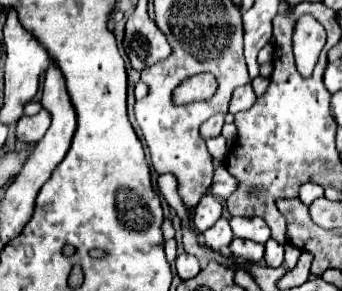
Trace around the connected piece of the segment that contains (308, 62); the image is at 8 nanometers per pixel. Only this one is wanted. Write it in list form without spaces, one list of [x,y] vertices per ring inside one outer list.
[[[300,17],[294,33],[294,57],[302,77],[310,77],[326,43],[326,31],[314,17]]]

